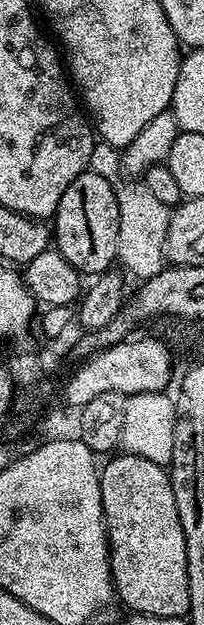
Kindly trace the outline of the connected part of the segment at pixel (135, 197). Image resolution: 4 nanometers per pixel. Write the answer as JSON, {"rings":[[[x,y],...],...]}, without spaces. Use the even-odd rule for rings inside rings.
{"rings":[[[97,143],[90,153],[88,170],[103,176],[112,183],[118,199],[118,262],[138,280],[156,276],[163,270],[166,260],[168,225],[171,220],[171,209],[159,201],[153,193],[149,193],[141,181],[124,179],[122,170],[122,154],[118,148],[104,143]]]}

